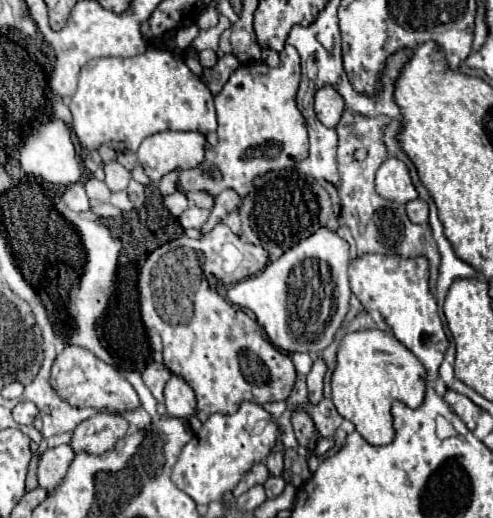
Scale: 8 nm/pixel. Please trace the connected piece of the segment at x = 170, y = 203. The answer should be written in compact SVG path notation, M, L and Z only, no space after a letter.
M176 191L176 193L168 195L168 197L164 197L164 207L166 207L174 217L178 217L178 215L188 207L188 199L186 199L184 193Z

